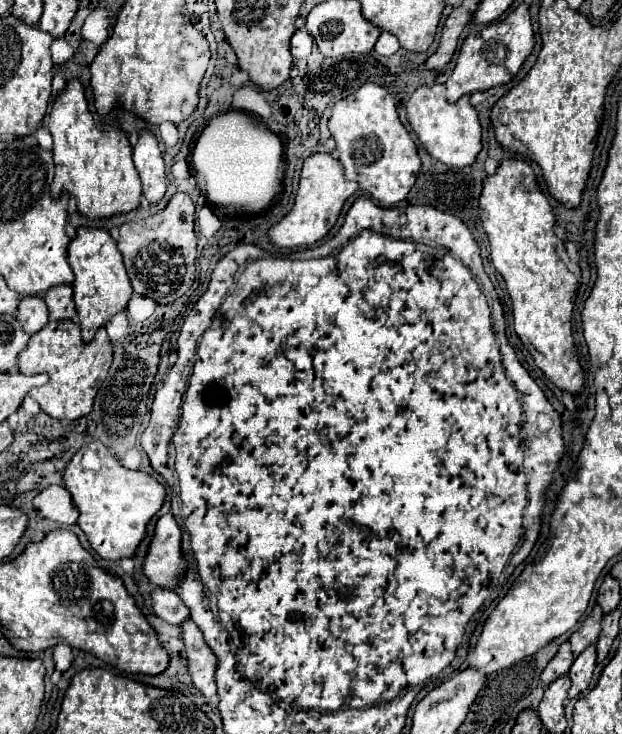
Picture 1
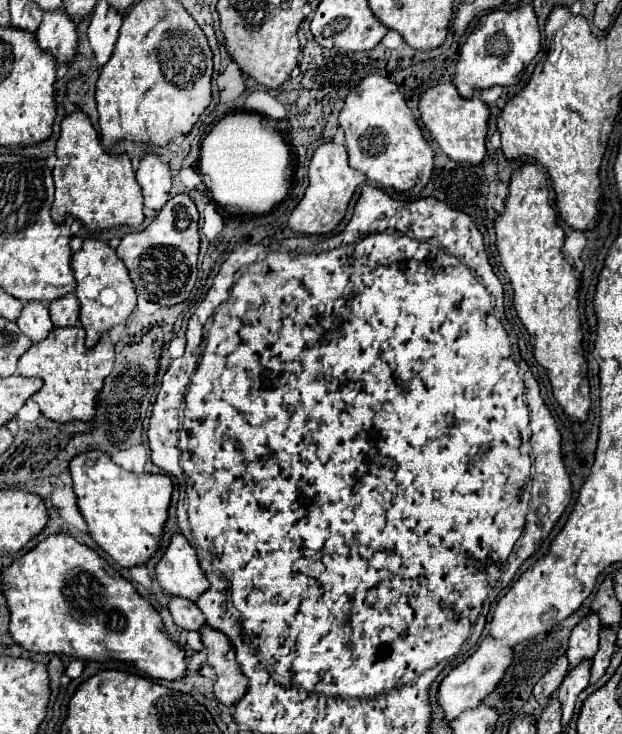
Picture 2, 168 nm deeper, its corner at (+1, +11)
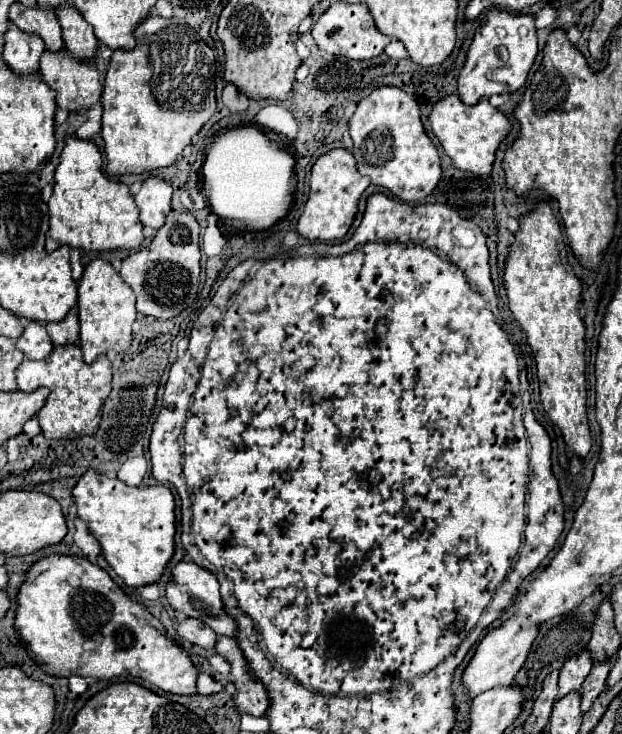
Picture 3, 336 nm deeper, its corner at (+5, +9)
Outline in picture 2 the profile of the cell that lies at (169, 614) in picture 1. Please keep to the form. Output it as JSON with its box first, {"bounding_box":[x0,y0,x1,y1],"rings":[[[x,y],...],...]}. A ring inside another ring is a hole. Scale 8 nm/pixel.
{"bounding_box":[167,596,207,632],"rings":[[[171,596],[167,608],[169,608],[171,616],[173,616],[173,622],[179,628],[183,628],[183,630],[199,632],[199,628],[207,626],[207,620],[205,620],[203,612],[191,600],[183,600],[179,596]]]}

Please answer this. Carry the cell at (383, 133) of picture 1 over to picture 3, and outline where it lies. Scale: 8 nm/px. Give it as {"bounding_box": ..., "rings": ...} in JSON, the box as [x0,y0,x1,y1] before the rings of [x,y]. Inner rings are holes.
{"bounding_box":[349,86,441,202],"rings":[[[379,86],[375,88],[367,98],[363,98],[357,104],[355,114],[349,120],[349,136],[353,140],[353,156],[357,160],[357,170],[363,176],[369,176],[373,184],[387,188],[391,194],[395,194],[403,202],[421,202],[425,196],[433,192],[441,178],[441,158],[433,142],[423,130],[421,118],[419,118],[419,106],[417,102],[405,94],[401,88],[395,86]]]}

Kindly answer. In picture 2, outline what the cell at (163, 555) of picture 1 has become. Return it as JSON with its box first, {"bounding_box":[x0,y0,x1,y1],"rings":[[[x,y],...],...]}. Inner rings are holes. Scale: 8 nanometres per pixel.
{"bounding_box":[155,534,209,602],"rings":[[[175,534],[171,538],[169,548],[155,570],[161,588],[171,596],[195,602],[209,588],[197,554],[183,534]]]}

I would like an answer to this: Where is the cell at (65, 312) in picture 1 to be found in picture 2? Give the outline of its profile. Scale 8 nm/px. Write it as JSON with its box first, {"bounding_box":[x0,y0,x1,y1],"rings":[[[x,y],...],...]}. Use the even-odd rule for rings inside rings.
{"bounding_box":[49,292,79,328],"rings":[[[71,292],[55,302],[49,304],[49,314],[51,314],[51,320],[57,328],[71,328],[71,326],[77,326],[79,322],[79,302],[77,302],[77,296]]]}

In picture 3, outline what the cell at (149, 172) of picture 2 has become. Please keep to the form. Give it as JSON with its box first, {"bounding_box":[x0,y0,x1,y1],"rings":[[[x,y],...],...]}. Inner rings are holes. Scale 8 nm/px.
{"bounding_box":[135,176,173,226],"rings":[[[153,176],[143,180],[141,190],[135,194],[135,204],[139,208],[139,218],[145,226],[163,226],[165,216],[171,210],[171,194],[173,188],[169,182]]]}

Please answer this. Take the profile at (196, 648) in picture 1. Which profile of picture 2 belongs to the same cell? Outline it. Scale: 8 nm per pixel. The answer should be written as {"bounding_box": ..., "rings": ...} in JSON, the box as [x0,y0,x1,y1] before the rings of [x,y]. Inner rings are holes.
{"bounding_box":[201,626,247,706],"rings":[[[205,626],[201,630],[201,638],[207,652],[207,664],[215,668],[215,698],[225,706],[235,706],[243,692],[247,690],[247,678],[243,676],[239,662],[235,660],[235,648],[223,632]]]}

